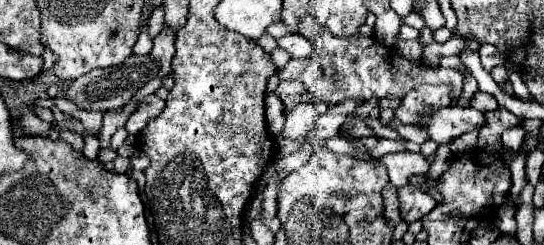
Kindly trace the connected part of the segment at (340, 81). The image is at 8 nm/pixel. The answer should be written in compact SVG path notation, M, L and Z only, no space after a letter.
M302 19L298 25L298 33L308 37L314 45L314 51L306 59L292 59L282 71L280 79L284 81L302 81L314 99L314 103L326 103L336 105L344 99L358 99L358 101L370 101L370 99L382 99L388 95L404 97L412 87L430 83L450 83L454 91L450 91L450 99L458 99L462 93L462 75L454 69L428 69L422 65L422 61L410 61L402 57L394 47L386 49L382 43L378 43L374 37L366 35L352 35L352 37L338 37L326 31L326 27L318 25L316 19Z

